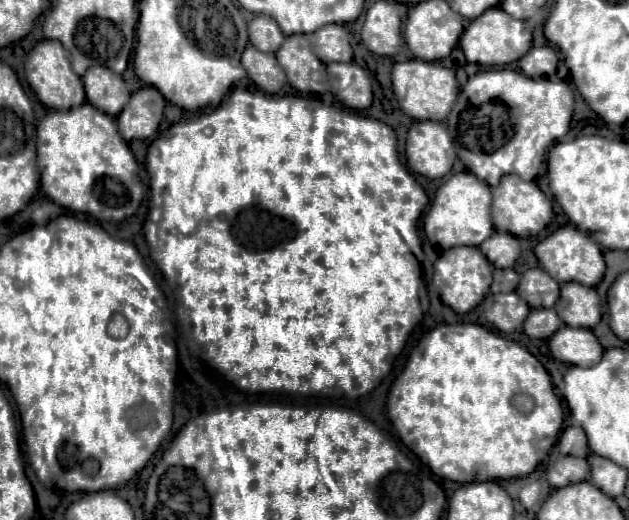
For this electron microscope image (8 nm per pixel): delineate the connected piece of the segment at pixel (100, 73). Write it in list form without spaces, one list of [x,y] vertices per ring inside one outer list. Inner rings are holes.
[[[93,66],[83,76],[87,102],[95,108],[117,116],[129,102],[129,92],[119,74],[107,66]]]

